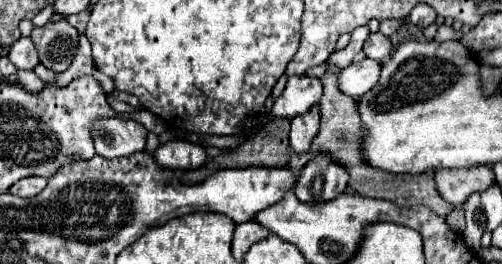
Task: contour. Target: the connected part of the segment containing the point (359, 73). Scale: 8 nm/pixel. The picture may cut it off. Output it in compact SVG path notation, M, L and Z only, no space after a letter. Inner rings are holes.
M365 58L359 64L349 64L347 68L343 68L337 86L343 94L351 98L359 98L377 84L379 72L381 72L381 64L371 58Z

